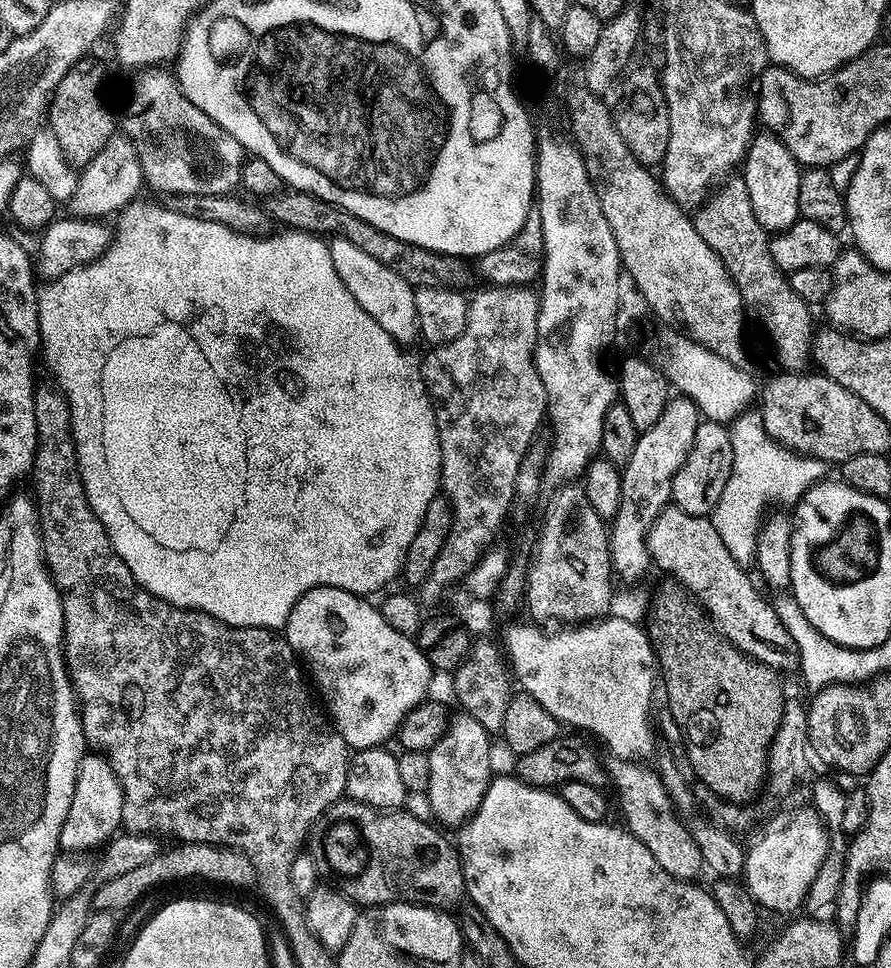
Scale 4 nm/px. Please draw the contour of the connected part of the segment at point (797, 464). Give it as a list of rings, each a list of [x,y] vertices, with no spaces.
[[[745,410],[736,417],[730,424],[730,431],[732,434],[732,445],[734,446],[734,466],[730,470],[730,478],[726,482],[726,490],[722,490],[722,498],[718,498],[718,506],[710,514],[710,519],[714,530],[718,530],[718,538],[722,538],[722,542],[726,542],[726,550],[730,550],[730,554],[735,558],[739,564],[745,566],[751,565],[756,558],[756,547],[758,546],[760,527],[766,520],[766,514],[768,504],[789,504],[789,506],[795,506],[799,504],[801,498],[804,497],[804,493],[812,487],[813,484],[820,483],[829,475],[828,468],[830,468],[829,461],[819,460],[817,456],[805,456],[799,452],[794,452],[792,449],[780,444],[779,441],[773,440],[772,435],[764,428],[764,419],[756,410]]]

